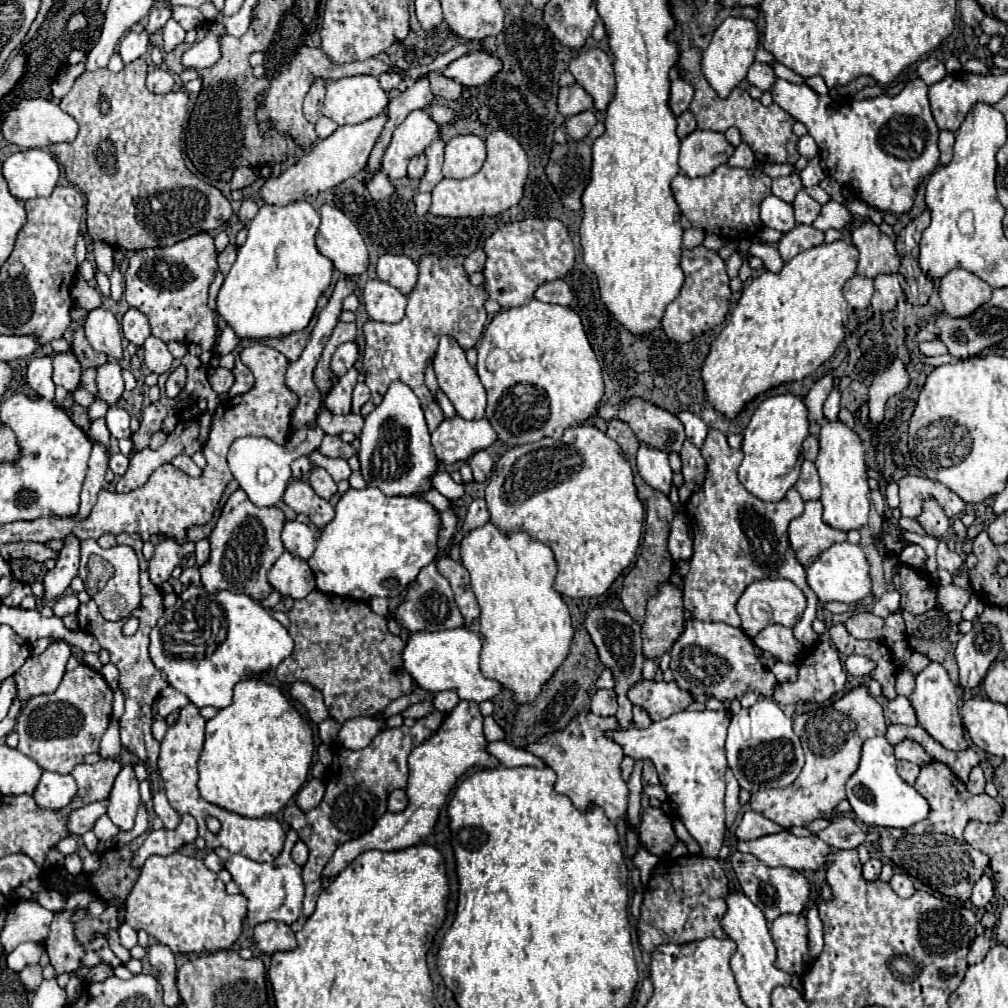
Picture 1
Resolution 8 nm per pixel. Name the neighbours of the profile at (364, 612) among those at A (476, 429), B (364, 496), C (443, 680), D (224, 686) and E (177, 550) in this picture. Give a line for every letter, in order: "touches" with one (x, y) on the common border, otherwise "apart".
A: apart
B: touches (341, 596)
C: touches (404, 668)
D: touches (292, 648)
E: apart

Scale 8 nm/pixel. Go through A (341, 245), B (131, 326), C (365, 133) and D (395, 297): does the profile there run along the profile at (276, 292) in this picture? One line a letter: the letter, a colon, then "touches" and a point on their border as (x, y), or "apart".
A: touches (315, 243)
B: apart
C: touches (284, 204)
D: apart

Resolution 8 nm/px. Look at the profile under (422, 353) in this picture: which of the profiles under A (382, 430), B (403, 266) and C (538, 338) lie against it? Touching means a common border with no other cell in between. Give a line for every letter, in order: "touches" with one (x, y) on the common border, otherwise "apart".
A: touches (409, 388)
B: touches (416, 280)
C: touches (482, 332)

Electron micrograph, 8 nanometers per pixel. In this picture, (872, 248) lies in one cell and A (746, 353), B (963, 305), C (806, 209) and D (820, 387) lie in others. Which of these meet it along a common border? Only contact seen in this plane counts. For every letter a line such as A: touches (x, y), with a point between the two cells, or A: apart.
A: touches (858, 254)
B: apart
C: apart
D: apart

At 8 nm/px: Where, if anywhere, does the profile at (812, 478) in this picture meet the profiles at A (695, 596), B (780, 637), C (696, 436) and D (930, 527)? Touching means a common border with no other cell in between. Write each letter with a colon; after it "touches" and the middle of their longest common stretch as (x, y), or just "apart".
A: touches (799, 493)
B: apart
C: apart
D: apart

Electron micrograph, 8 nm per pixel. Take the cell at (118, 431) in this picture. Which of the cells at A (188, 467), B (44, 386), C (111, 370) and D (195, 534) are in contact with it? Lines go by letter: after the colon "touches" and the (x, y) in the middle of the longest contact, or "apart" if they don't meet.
A: apart
B: apart
C: touches (109, 408)
D: apart

